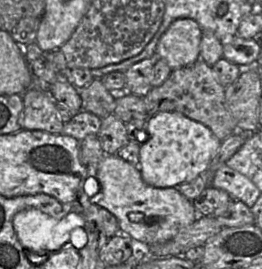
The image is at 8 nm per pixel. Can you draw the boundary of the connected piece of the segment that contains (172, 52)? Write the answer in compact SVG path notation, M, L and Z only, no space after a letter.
M177 19L160 37L156 47L156 55L165 59L172 70L192 65L200 59L201 37L202 28L194 19Z

